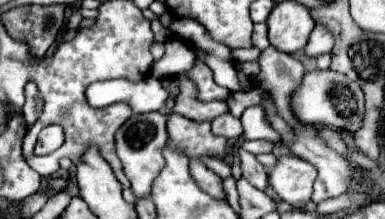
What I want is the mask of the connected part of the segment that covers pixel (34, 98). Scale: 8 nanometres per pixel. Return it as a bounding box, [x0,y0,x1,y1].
[23,83,43,127]

